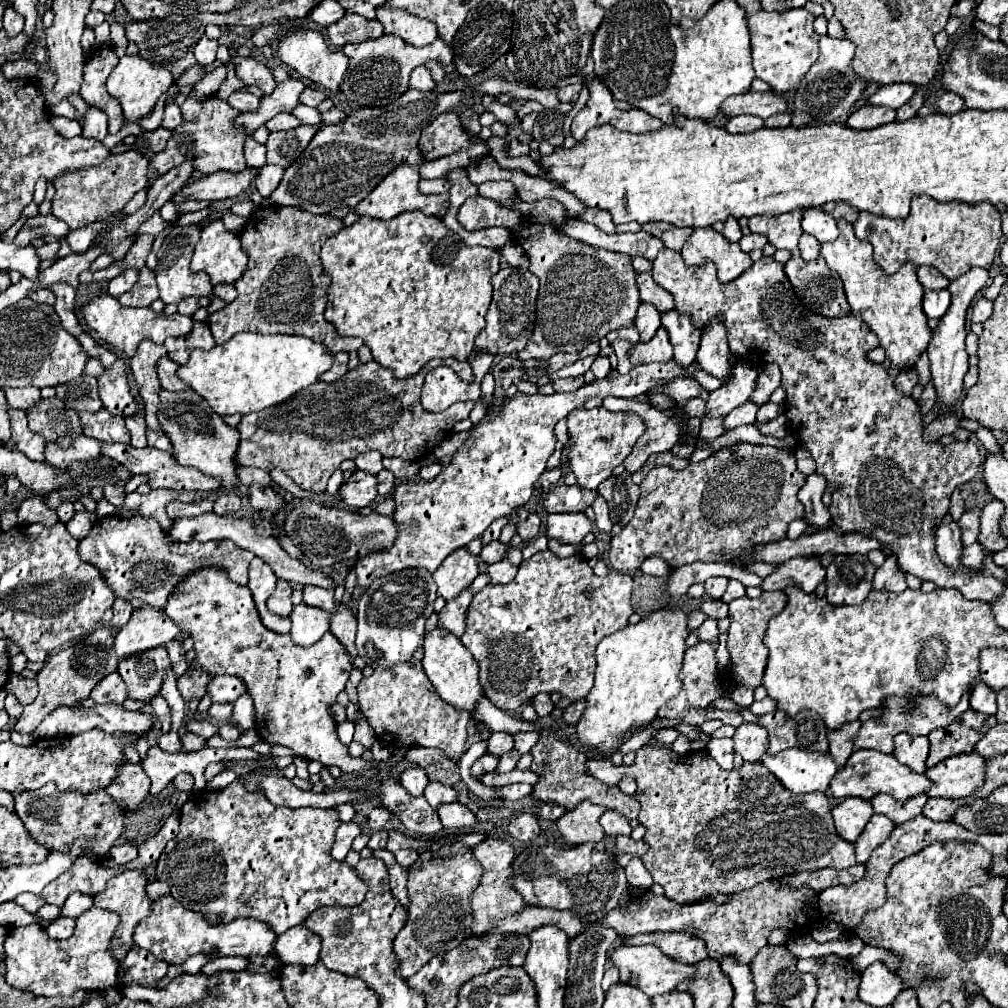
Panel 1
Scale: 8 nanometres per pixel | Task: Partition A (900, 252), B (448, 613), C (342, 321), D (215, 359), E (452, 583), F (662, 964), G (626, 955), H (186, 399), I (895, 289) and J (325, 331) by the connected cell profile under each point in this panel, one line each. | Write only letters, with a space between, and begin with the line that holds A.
A
B
C
D
E
F G
H
I
J

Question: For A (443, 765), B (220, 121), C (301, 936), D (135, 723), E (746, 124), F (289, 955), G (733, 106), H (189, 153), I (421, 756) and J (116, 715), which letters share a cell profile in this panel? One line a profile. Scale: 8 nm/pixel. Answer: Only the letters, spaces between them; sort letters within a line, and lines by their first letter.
A I
B H
C F
D J
E
G

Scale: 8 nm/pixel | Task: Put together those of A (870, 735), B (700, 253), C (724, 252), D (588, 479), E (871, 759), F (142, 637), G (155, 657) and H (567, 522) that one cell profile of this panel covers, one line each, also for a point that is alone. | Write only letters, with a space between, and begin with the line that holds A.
A
B C
D
E
F
G
H

